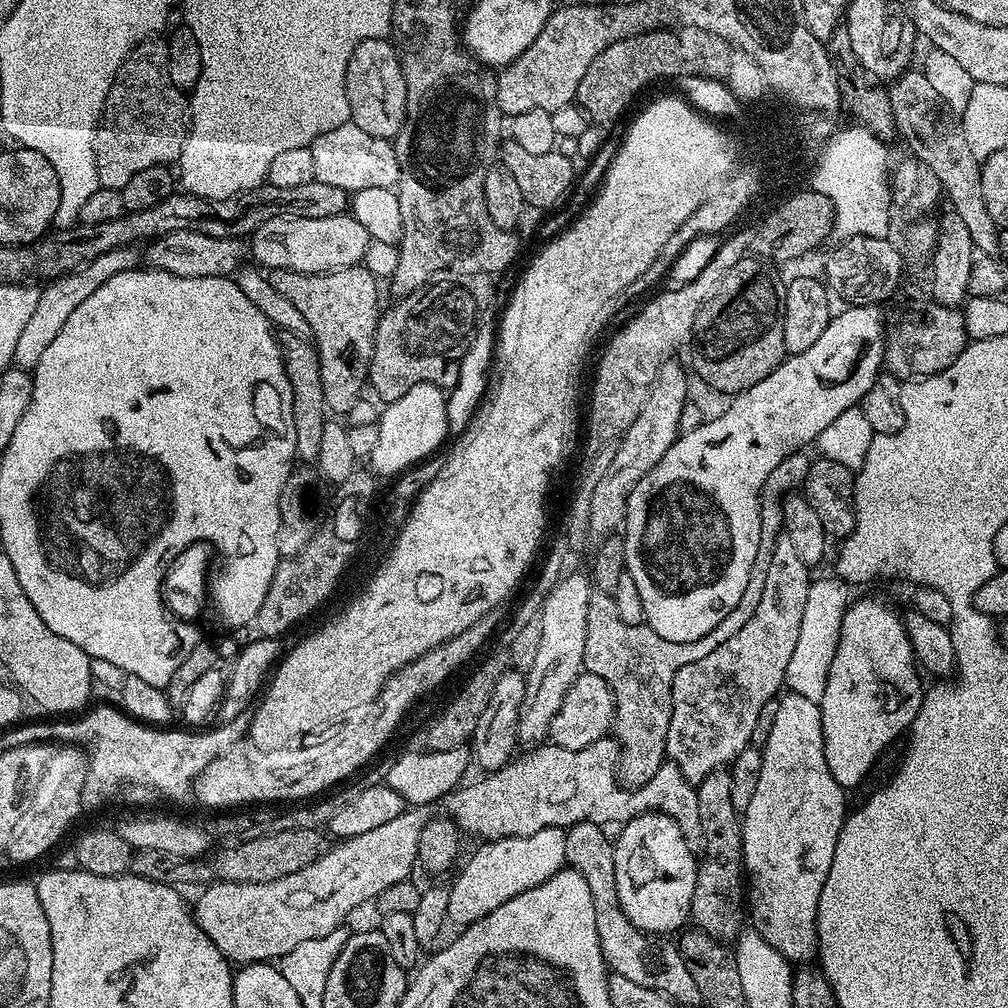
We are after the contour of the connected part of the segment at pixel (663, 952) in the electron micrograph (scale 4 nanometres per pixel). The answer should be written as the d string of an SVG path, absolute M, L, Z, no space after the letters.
M578 822L565 831L564 837L567 867L586 878L586 886L590 886L594 898L594 926L598 930L598 946L602 946L605 965L615 975L630 978L637 986L664 993L678 1006L699 1005L698 982L694 982L690 970L686 970L679 947L663 935L642 931L626 918L618 902L618 882L614 878L614 844L604 832L607 831L601 825Z

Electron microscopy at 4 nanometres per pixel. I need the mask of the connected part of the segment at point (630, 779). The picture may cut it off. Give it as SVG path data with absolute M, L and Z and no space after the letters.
M797 450L782 458L774 470L770 470L770 475L766 482L762 482L760 491L760 521L762 530L760 531L760 545L758 546L758 558L754 558L754 566L750 566L750 578L746 581L746 590L742 598L738 598L738 606L710 630L702 638L694 642L670 642L662 638L659 634L654 634L654 630L646 623L631 624L622 622L618 618L618 606L614 598L606 592L593 591L588 609L586 610L586 650L584 651L584 671L590 674L598 674L606 686L610 686L612 695L616 698L616 717L612 719L612 732L617 744L620 745L620 759L616 762L616 778L626 788L641 788L654 774L658 772L661 764L665 763L666 753L664 743L666 734L670 730L670 718L672 717L672 687L674 678L682 666L690 666L690 662L698 662L698 658L706 658L713 650L723 648L724 643L729 638L734 638L746 622L750 622L754 610L758 610L758 601L762 599L762 589L766 587L766 574L770 570L770 558L776 545L776 540L782 534L784 526L784 498L793 490L799 489L803 485L806 474L810 470L812 460L809 453L804 450Z

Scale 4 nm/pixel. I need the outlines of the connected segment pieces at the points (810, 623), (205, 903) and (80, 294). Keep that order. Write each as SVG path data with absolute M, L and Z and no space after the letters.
M813 579L808 585L806 594L806 610L802 610L802 626L798 626L798 642L794 645L794 654L790 654L790 662L784 671L784 682L787 691L802 694L802 698L810 698L810 702L820 703L826 690L826 678L830 670L830 662L840 637L840 626L844 617L846 600L840 597L840 588L828 580Z
M412 806L384 826L350 837L302 870L265 884L213 882L194 900L196 924L233 965L276 962L294 946L337 931L359 904L375 901L392 883L409 879L418 864L418 834L430 818L424 806Z
M135 247L115 248L106 254L98 254L90 262L86 262L81 268L76 268L66 276L57 276L54 280L49 280L40 288L40 297L34 310L30 313L30 319L26 321L26 326L22 329L22 335L18 338L18 343L14 345L13 365L17 368L35 370L38 366L38 358L50 347L50 342L54 342L54 337L62 326L66 326L66 318L94 294L105 282L110 282L114 274L122 274L126 270L137 267L138 252Z

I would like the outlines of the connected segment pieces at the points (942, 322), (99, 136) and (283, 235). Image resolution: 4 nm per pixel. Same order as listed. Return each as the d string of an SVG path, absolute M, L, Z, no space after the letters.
M931 298L925 300L925 304L906 309L893 324L891 321L886 332L884 368L902 382L946 370L946 366L959 360L962 350L970 343L964 329L964 313L959 307L937 304Z
M149 38L130 50L130 54L116 72L94 138L94 166L98 166L98 182L101 188L124 188L126 182L130 182L130 178L134 178L134 174L141 170L159 164L172 166L179 161L182 146L188 137L190 100L183 91L171 84L167 76L167 60L167 43L160 38Z
M351 214L330 218L270 218L252 231L250 256L261 269L294 270L302 274L355 268L368 249L369 234Z

